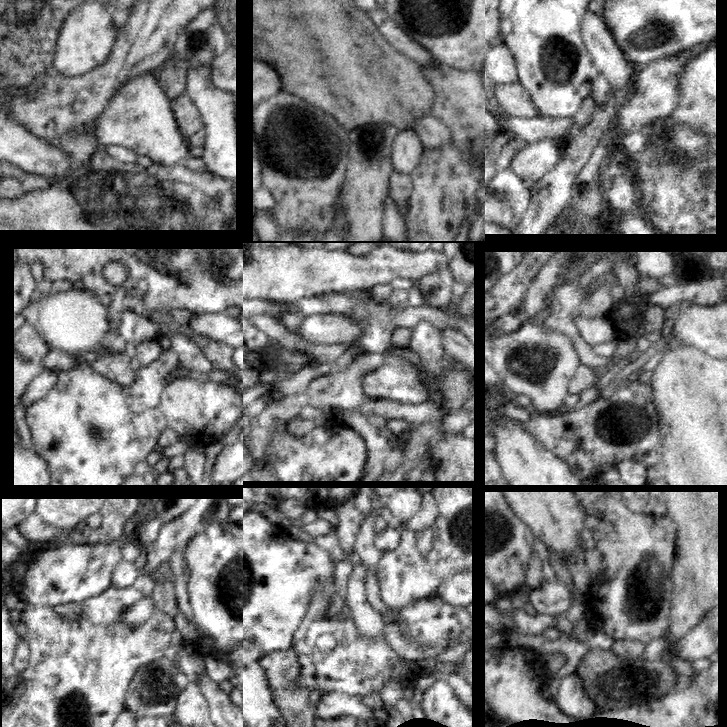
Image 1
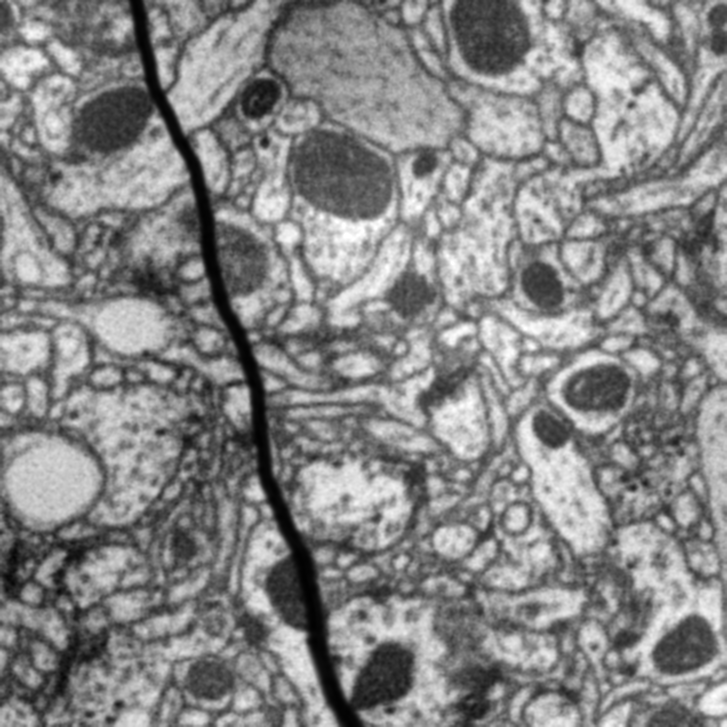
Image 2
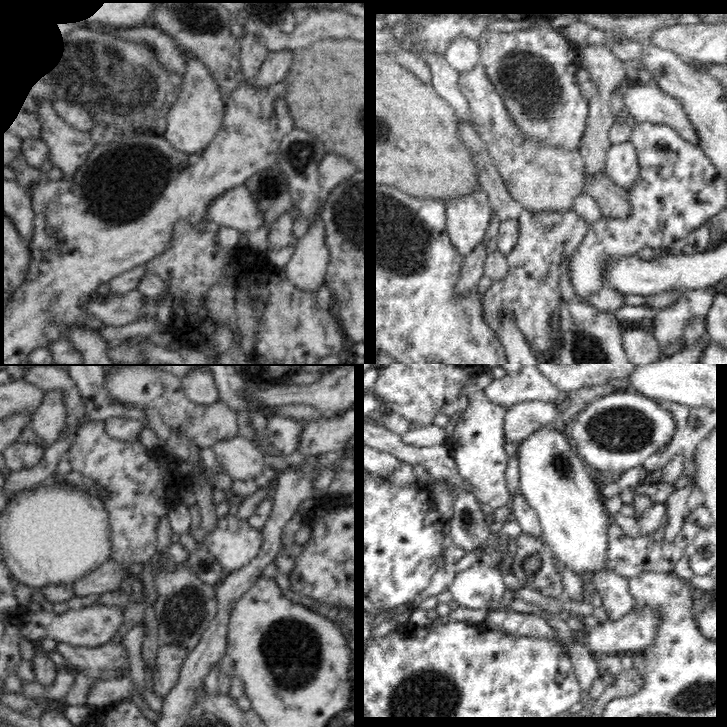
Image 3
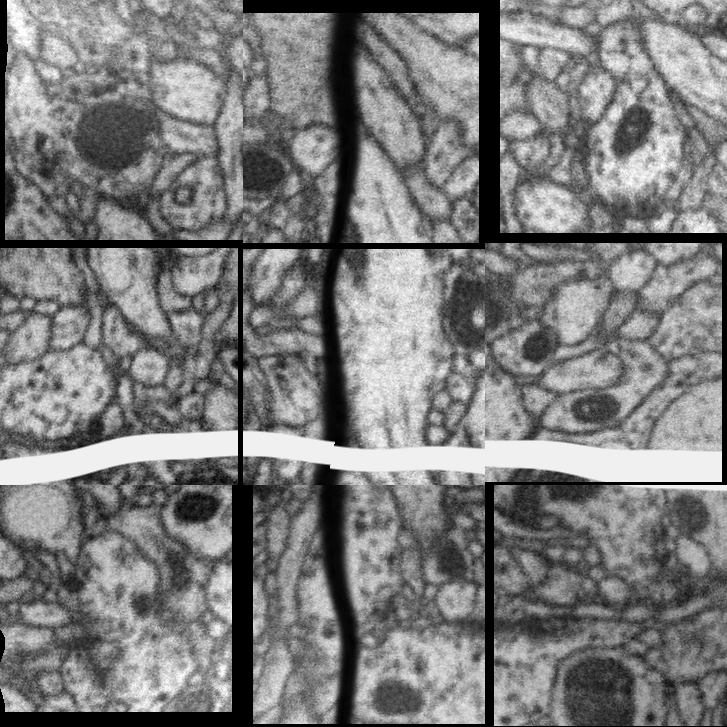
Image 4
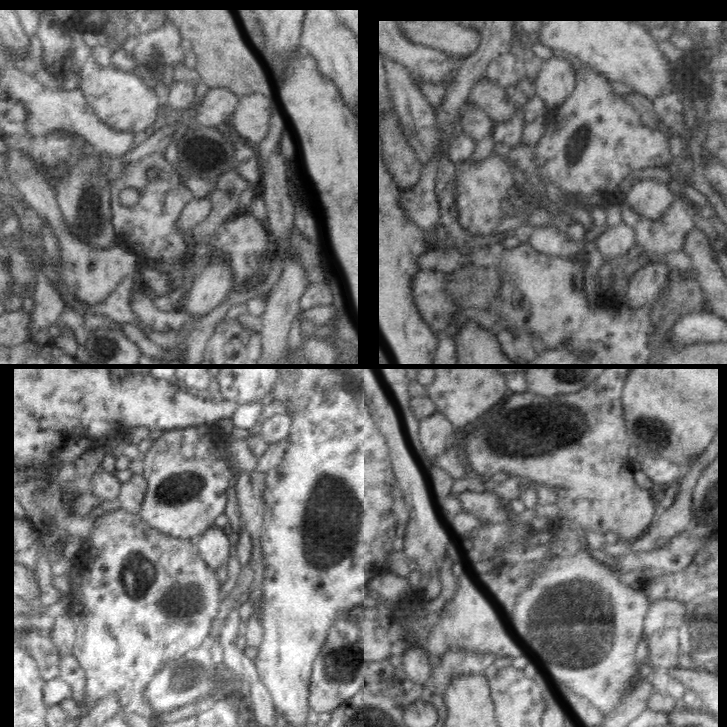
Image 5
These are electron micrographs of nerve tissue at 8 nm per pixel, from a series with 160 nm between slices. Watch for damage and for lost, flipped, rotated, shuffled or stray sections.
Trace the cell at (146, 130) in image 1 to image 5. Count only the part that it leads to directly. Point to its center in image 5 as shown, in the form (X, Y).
(49, 111)

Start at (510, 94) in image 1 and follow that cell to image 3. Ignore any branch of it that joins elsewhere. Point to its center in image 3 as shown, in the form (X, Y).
(615, 203)

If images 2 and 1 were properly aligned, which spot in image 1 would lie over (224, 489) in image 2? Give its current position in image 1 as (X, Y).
(170, 478)

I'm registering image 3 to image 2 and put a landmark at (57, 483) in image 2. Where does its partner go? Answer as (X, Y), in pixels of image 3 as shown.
(61, 540)

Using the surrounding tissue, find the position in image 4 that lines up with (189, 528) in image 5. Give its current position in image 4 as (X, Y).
(199, 550)

